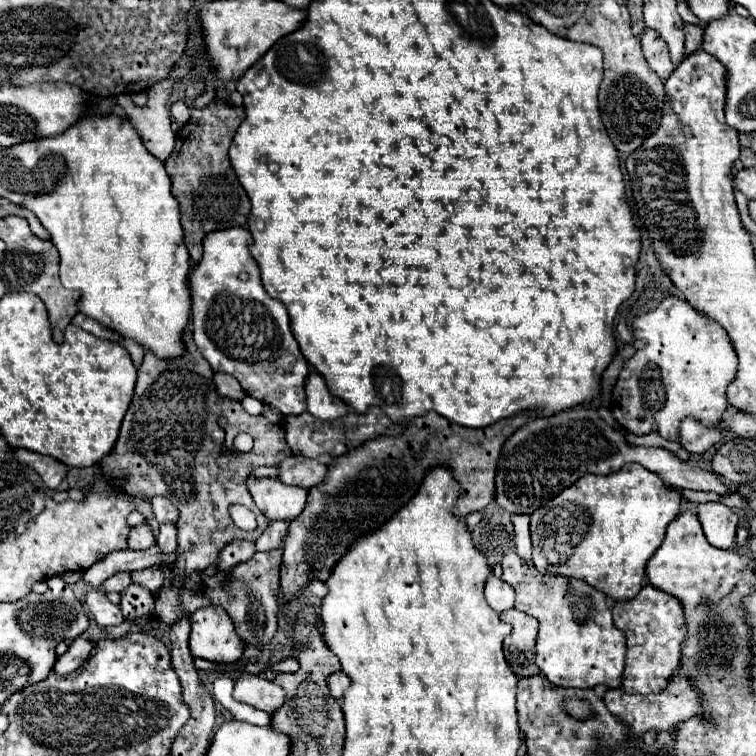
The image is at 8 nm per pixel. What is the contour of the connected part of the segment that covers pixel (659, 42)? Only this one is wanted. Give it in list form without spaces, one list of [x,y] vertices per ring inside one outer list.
[[[645,30],[641,34],[641,46],[643,46],[643,54],[645,54],[649,68],[661,80],[667,80],[671,76],[671,72],[675,70],[675,66],[669,60],[669,50],[667,50],[667,44],[663,42],[663,38],[653,30]]]

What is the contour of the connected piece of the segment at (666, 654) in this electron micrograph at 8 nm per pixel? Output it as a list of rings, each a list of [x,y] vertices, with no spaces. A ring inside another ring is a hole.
[[[645,584],[635,598],[613,602],[611,610],[615,626],[621,628],[627,636],[627,662],[623,670],[621,688],[625,692],[635,694],[663,690],[665,682],[679,668],[681,646],[687,638],[687,622],[681,602],[677,598],[671,598],[671,594],[667,592],[661,592],[659,588]]]

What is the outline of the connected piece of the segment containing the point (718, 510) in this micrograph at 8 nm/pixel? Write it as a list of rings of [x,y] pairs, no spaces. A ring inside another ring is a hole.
[[[705,502],[705,504],[699,504],[697,516],[701,520],[707,540],[713,546],[733,548],[735,530],[737,530],[737,514],[729,506],[721,502]]]

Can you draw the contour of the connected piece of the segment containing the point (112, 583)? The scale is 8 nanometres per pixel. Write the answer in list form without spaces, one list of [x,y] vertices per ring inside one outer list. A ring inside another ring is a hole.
[[[115,574],[103,582],[103,590],[105,592],[123,592],[129,584],[131,584],[129,574]]]

